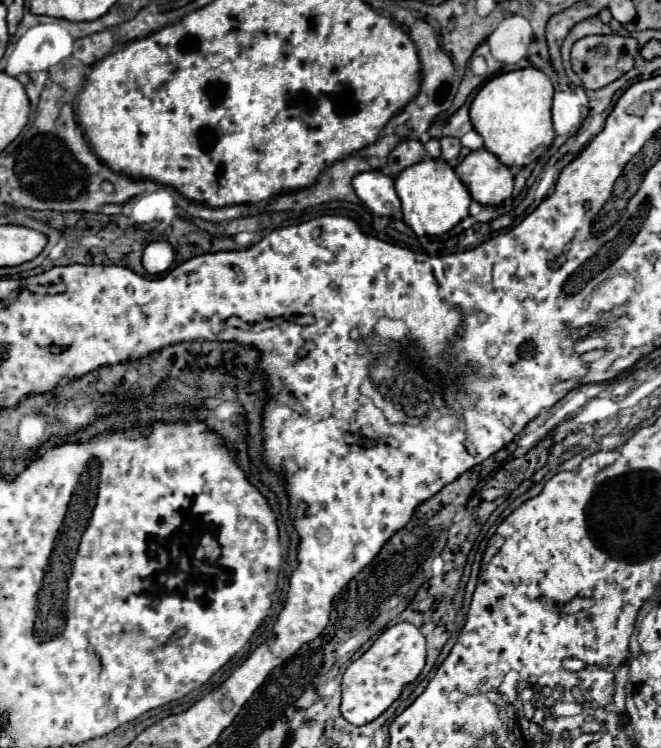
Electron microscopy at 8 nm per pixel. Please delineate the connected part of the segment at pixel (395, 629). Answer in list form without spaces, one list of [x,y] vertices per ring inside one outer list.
[[[402,622],[388,628],[358,660],[354,660],[346,668],[342,678],[342,706],[340,706],[342,716],[354,726],[372,722],[402,694],[402,688],[406,684],[414,682],[420,676],[424,662],[426,662],[426,640],[414,624]]]

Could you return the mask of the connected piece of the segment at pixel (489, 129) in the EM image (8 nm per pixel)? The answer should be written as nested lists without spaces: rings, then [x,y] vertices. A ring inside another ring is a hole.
[[[538,68],[502,72],[490,78],[476,94],[470,106],[470,122],[490,150],[504,166],[524,168],[538,160],[556,138],[550,118],[554,88],[550,78]]]

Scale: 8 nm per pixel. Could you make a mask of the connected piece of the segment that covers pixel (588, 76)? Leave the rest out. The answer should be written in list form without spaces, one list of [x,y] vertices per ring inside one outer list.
[[[586,36],[578,40],[572,48],[572,70],[578,74],[586,90],[598,90],[624,76],[628,70],[632,70],[638,50],[640,42],[632,36]]]

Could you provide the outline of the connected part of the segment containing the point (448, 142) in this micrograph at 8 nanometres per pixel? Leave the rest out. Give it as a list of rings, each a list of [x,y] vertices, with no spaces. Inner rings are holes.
[[[440,138],[440,146],[442,146],[442,160],[450,162],[450,160],[458,158],[458,154],[460,154],[458,138]]]

